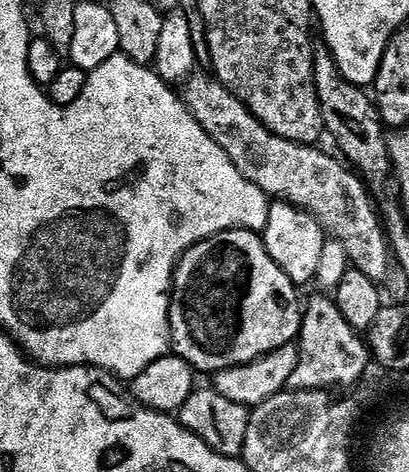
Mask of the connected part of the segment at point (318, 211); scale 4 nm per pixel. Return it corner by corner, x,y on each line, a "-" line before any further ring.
196,71
186,78
181,89
181,100
193,115
193,119
201,123
205,135
209,135
209,139
213,139
213,143
217,143
217,147
221,147
221,151
225,151
225,155
233,159
233,167
237,167
237,171
241,171
241,175
245,175
249,183
259,185
261,191
267,193
268,198
286,201
307,213
312,213
324,230
345,247
350,268
365,271
365,275
369,275
369,279
373,279
376,283
383,283
383,280
390,275
391,269
393,273
391,245
387,241
387,232
383,229
382,216
363,178
354,169
344,164
338,156
335,158
322,153
322,148
298,145
289,139
281,139
279,135
273,135
247,110
245,103
241,103
241,99
233,96
220,83
219,78
210,72

